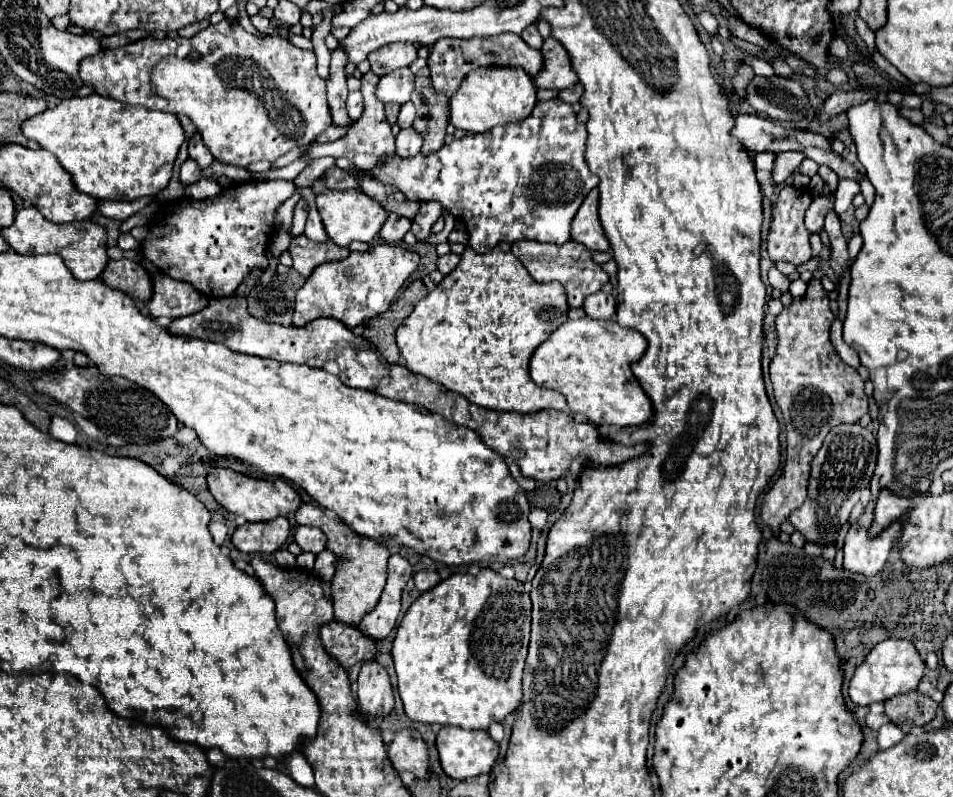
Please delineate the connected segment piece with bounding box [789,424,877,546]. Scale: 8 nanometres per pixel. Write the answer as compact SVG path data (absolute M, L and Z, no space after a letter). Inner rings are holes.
M839 424L837 428L831 428L821 450L811 462L807 500L789 516L795 530L799 530L809 542L817 542L821 546L835 544L841 526L851 514L851 508L861 498L861 490L869 486L875 462L877 440L867 428L859 424Z

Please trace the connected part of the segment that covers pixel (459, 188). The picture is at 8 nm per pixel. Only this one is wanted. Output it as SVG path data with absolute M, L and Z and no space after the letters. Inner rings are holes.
M561 98L537 102L521 124L503 124L493 132L463 136L441 150L413 158L389 158L371 174L397 186L409 200L439 202L465 222L469 246L485 254L499 242L537 240L565 244L571 220L583 198L599 184L585 162L587 128L577 120L571 104Z

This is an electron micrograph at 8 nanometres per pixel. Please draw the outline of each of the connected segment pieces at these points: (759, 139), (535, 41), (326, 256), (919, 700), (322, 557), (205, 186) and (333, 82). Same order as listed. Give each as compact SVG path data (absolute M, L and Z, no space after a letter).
M737 114L735 116L735 126L731 130L731 136L735 136L747 150L751 152L789 152L789 150L797 150L797 152L803 152L807 158L815 160L817 164L827 164L839 178L853 178L853 180L859 180L861 178L861 172L857 172L849 162L845 162L839 154L835 154L831 150L831 144L829 140L819 134L819 132L811 132L811 130L799 130L799 128L793 128L789 124L777 124L769 118L761 118L757 114Z
M531 24L529 28L525 28L525 32L521 32L521 38L535 50L541 50L541 44L543 44L543 38L537 30L537 24Z
M301 234L301 236L297 236L297 238L291 240L289 254L291 254L291 258L293 258L293 268L295 268L303 278L307 278L307 276L313 272L313 268L317 268L319 264L347 258L347 256L349 256L349 250L333 244L331 240L319 244L319 242L307 240L307 238Z
M919 692L899 694L885 702L885 714L903 732L929 724L935 718L935 712L937 712L937 704L929 696Z
M323 550L321 554L317 554L313 570L321 580L329 582L333 578L333 572L335 572L335 556L329 550Z
M202 177L198 182L186 187L186 197L201 200L213 197L222 192L221 186L210 178Z
M341 48L331 52L331 72L327 78L327 102L331 108L331 116L333 116L333 124L337 126L347 126L349 114L345 108L345 100L347 100L347 72L345 72L347 60L345 60L345 52L341 52Z

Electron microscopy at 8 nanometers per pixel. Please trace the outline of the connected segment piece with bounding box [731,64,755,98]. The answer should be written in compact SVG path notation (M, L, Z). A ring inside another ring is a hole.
M741 64L741 66L737 68L737 72L735 72L735 76L731 78L733 90L735 90L741 98L745 98L745 90L747 90L747 86L749 86L749 82L751 82L753 76L755 76L753 68L751 68L749 64Z

